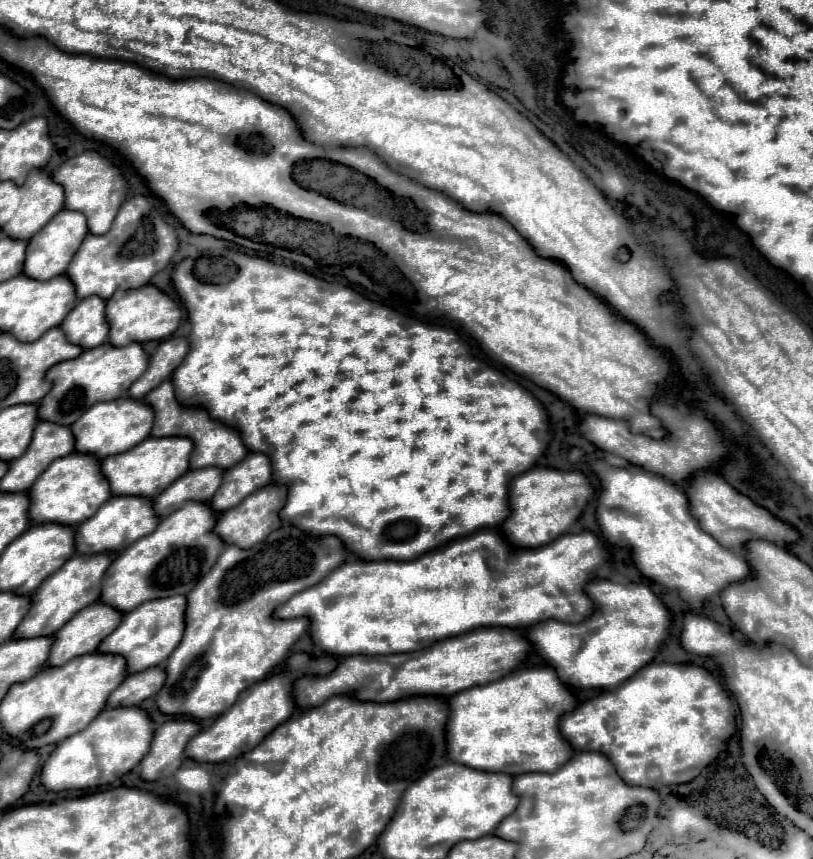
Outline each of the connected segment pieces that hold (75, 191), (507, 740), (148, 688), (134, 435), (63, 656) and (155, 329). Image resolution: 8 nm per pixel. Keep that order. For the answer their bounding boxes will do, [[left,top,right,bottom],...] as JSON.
[[51,152,127,236],[445,666,577,776],[105,668,165,708],[71,398,153,460],[45,602,121,668],[105,284,181,348]]

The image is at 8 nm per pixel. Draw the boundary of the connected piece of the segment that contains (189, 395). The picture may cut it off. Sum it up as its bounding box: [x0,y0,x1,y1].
[171,250,551,560]

